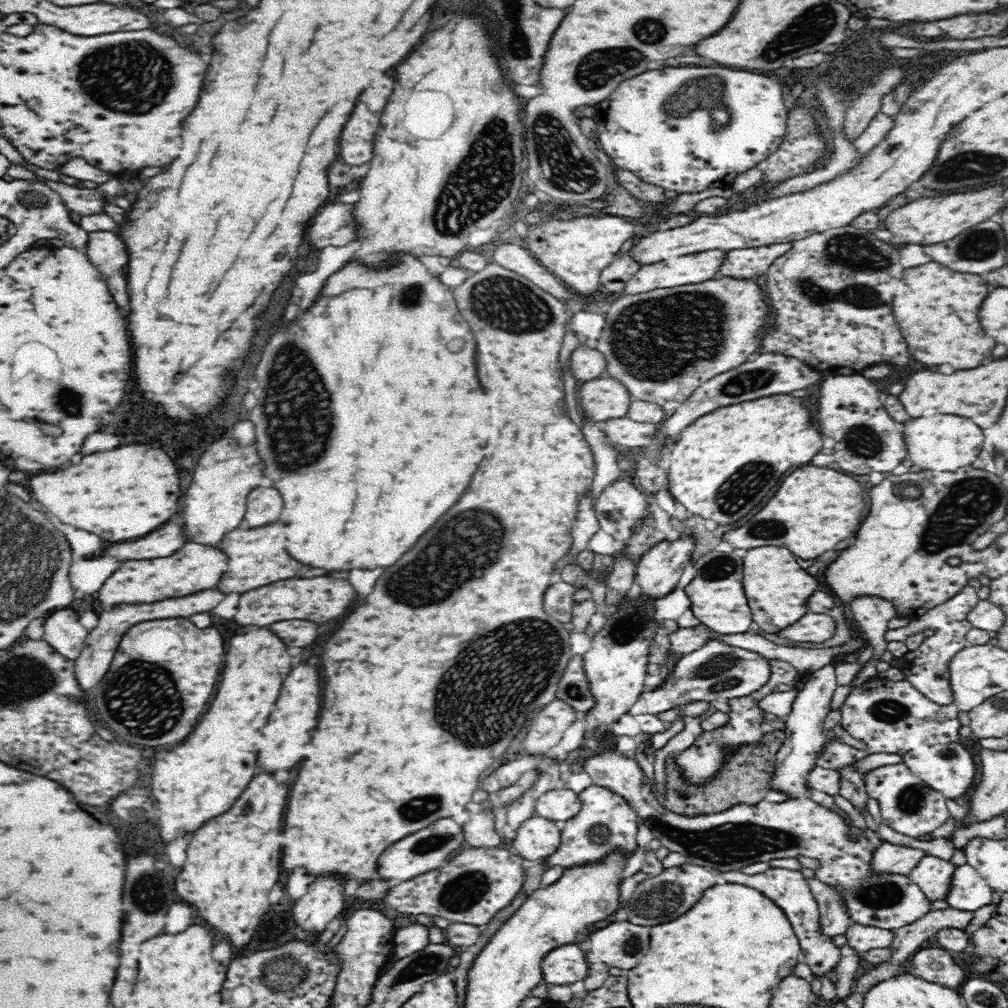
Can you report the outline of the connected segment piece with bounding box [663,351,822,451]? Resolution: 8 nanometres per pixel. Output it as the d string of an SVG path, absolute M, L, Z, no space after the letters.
M760 352L758 357L753 361L746 361L738 368L732 368L732 372L724 372L720 376L714 376L712 380L704 382L694 394L692 398L682 404L682 408L676 410L676 414L672 414L672 418L666 417L665 430L669 439L667 441L667 451L673 444L672 438L678 435L678 432L688 426L690 422L694 422L696 418L700 418L702 414L708 414L714 408L720 406L728 406L728 404L738 404L744 400L754 400L760 396L770 396L770 394L790 394L794 390L802 390L808 386L818 385L818 380L822 378L822 374L808 363L784 353L778 352Z

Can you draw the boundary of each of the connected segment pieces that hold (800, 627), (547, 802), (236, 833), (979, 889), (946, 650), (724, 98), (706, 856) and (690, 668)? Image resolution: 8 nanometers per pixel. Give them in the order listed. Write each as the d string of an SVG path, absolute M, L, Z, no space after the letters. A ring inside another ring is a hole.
M807 612L787 627L778 629L778 638L798 642L824 642L835 632L834 619L824 614Z
M552 789L538 796L534 806L535 815L548 820L568 820L580 812L582 802L579 794L568 789Z
M270 772L255 774L236 804L192 834L186 862L173 880L175 896L194 904L200 918L228 934L236 946L250 942L260 914L270 908L270 888L280 880L280 834L286 800L288 786L284 782L278 782Z
M966 862L951 874L944 899L950 907L974 912L991 904L992 891L984 877Z
M958 622L952 624L948 630L936 630L936 634L927 637L922 644L912 652L908 652L904 658L898 661L898 667L906 674L908 680L921 694L924 694L932 703L946 707L953 704L953 692L950 685L950 673L948 665L952 657L968 646L966 635L972 630L971 622Z
M661 68L638 74L636 78L629 78L618 85L618 88L606 100L596 105L596 126L594 139L598 146L610 157L617 170L624 170L635 174L642 182L653 184L662 190L674 191L678 194L694 194L704 192L717 186L725 186L731 178L744 174L746 170L754 168L759 162L766 160L784 142L787 127L787 109L782 98L782 86L766 76L740 72L740 70L726 70L726 68ZM724 110L730 114L730 122L726 128L716 130L712 112Z
M616 745L608 746L604 748L604 750L600 750L591 756L588 756L582 760L583 770L586 771L592 779L592 782L596 785L600 785L606 787L608 789L612 789L612 791L618 793L618 795L624 797L624 799L630 802L630 805L635 809L635 812L639 815L640 818L644 818L646 821L646 826L650 828L651 833L654 837L659 838L666 847L670 849L670 852L680 852L683 855L686 855L689 862L694 863L696 865L700 865L706 867L708 870L716 869L719 871L739 871L742 867L748 866L750 864L756 864L760 862L768 862L769 860L774 860L774 858L800 858L800 856L804 856L804 858L817 858L818 854L822 853L824 850L827 850L830 846L840 845L848 836L850 836L850 822L847 822L836 810L832 810L832 808L825 808L822 804L818 804L818 802L814 802L811 798L808 799L786 799L784 802L778 803L768 803L764 800L760 801L758 805L746 805L746 804L738 804L733 808L730 808L728 811L720 812L712 815L703 815L696 816L695 818L690 818L686 816L676 815L670 811L668 808L663 808L660 806L659 802L656 800L652 791L650 790L650 786L646 783L646 777L644 773L642 773L642 769L640 769L640 765L636 762L635 759L631 759L628 756L625 756L620 750L618 750Z
M708 642L700 650L673 659L670 665L672 670L668 673L667 680L658 688L641 695L645 712L655 715L696 702L710 703L715 700L742 698L760 690L770 680L770 666L766 657L743 648L726 646L721 642Z

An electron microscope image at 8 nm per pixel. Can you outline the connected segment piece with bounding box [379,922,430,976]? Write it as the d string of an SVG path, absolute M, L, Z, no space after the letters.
M414 922L404 928L400 928L396 932L392 939L393 946L392 955L390 955L386 962L381 966L379 970L379 976L388 974L396 962L400 962L402 958L412 955L418 950L424 950L424 946L428 943L428 927L419 925Z

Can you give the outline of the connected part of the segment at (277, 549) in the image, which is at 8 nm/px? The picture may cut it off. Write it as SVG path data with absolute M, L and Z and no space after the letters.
M282 518L272 524L264 524L264 526L250 527L244 529L241 527L231 530L224 538L222 538L220 547L224 552L230 554L230 568L224 574L220 588L224 592L246 592L264 584L272 584L276 580L284 580L284 578L308 578L308 576L316 576L316 570L308 564L300 564L300 560L294 560L292 556L288 556L286 550L286 524Z

